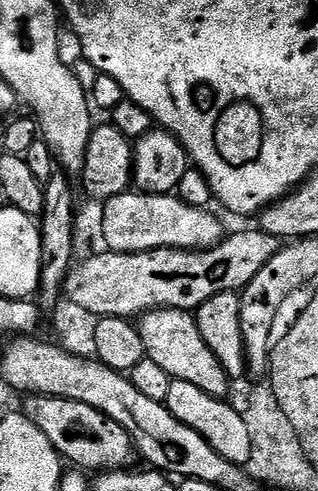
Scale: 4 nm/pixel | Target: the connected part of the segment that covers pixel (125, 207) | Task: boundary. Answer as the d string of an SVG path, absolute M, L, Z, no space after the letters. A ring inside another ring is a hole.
M129 191L102 205L102 235L114 253L144 253L154 249L209 249L223 240L226 230L209 210L190 207L175 194Z

